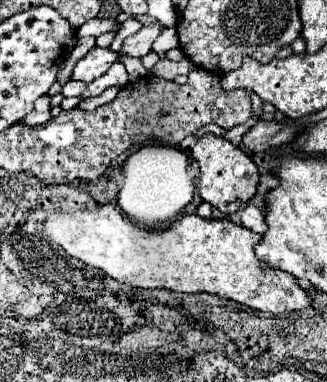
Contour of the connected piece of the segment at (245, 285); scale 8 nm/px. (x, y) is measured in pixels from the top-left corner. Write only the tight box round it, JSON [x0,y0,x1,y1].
[46,205,310,315]

